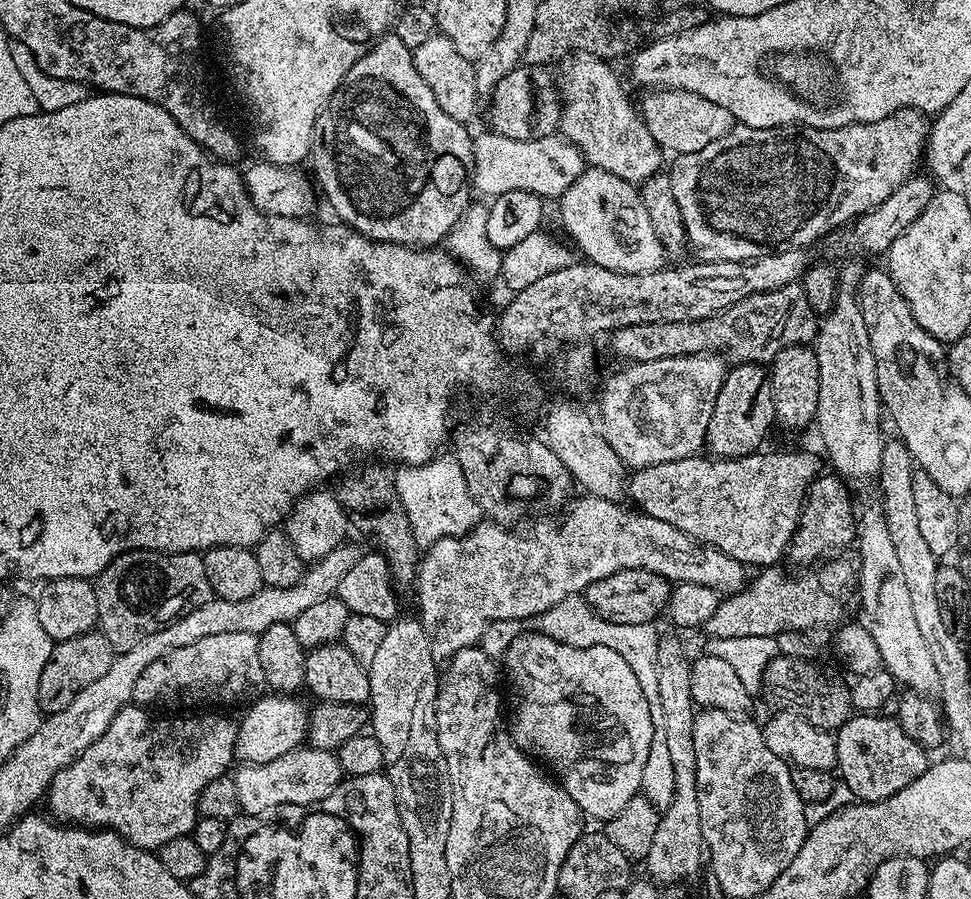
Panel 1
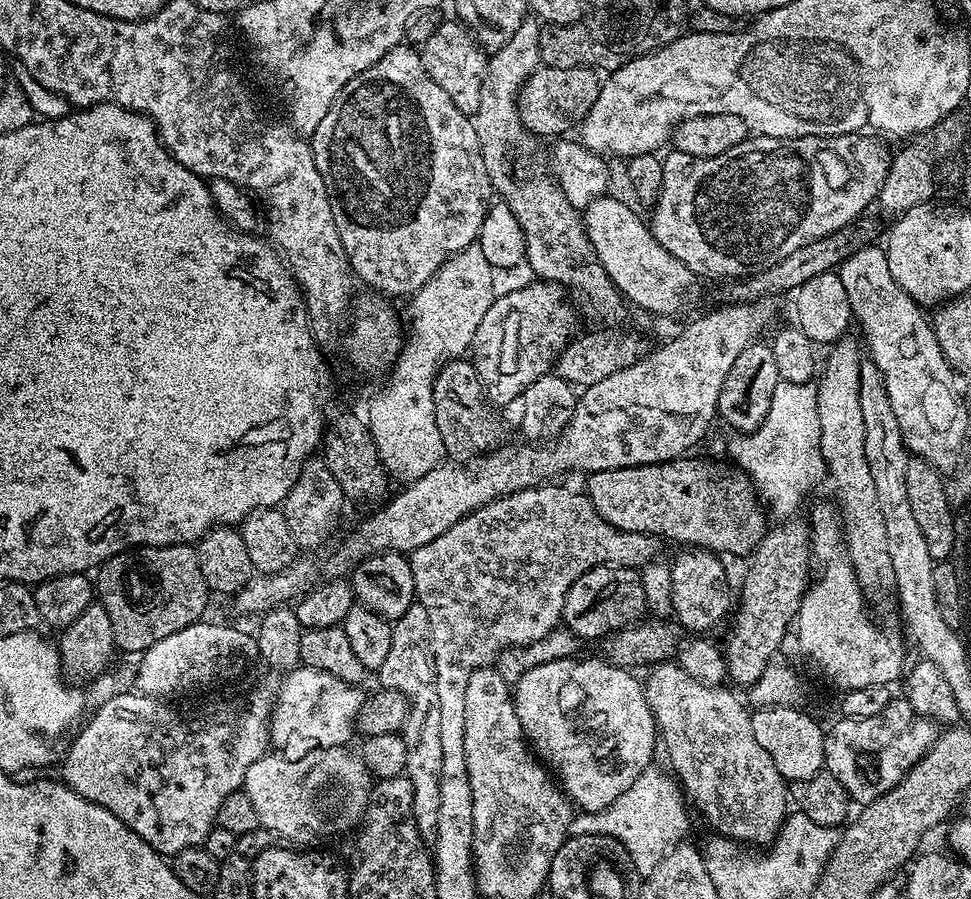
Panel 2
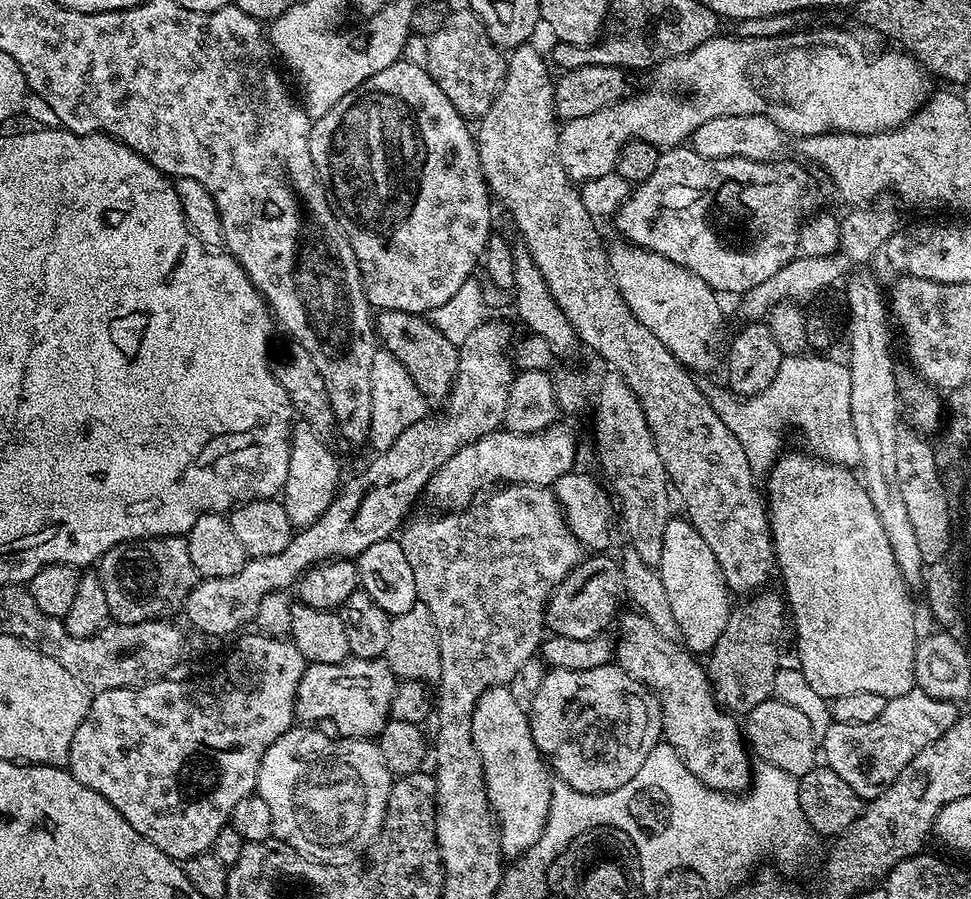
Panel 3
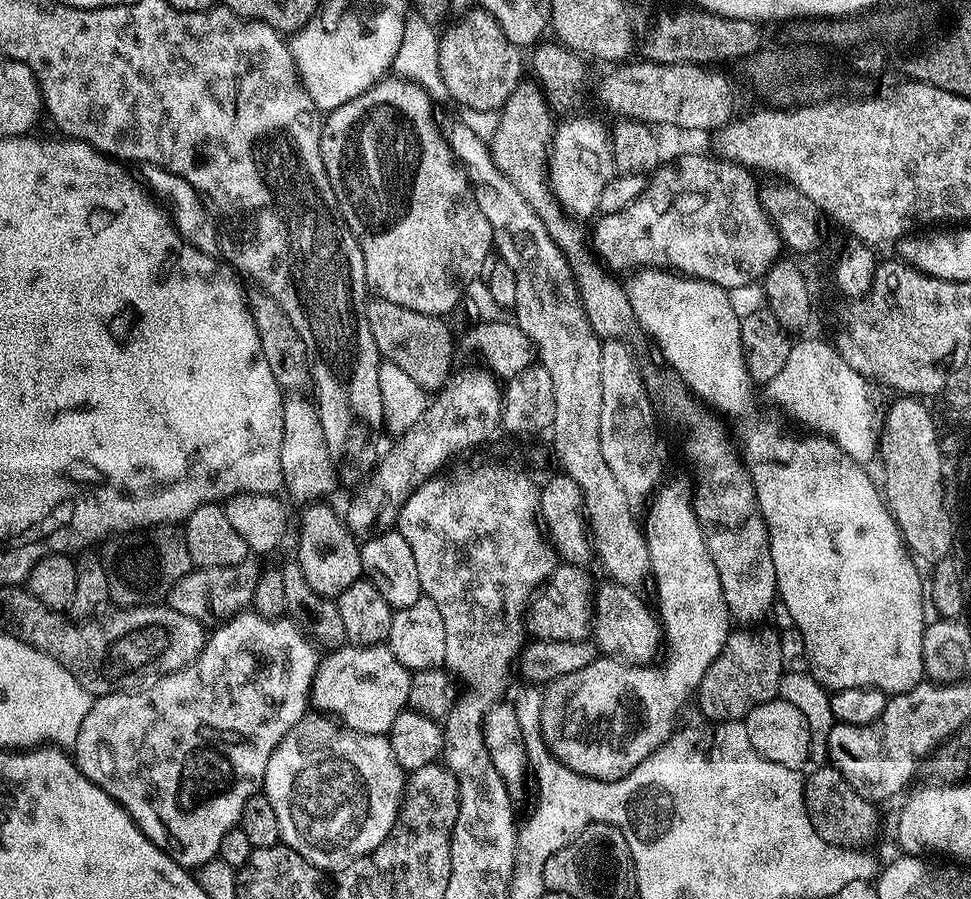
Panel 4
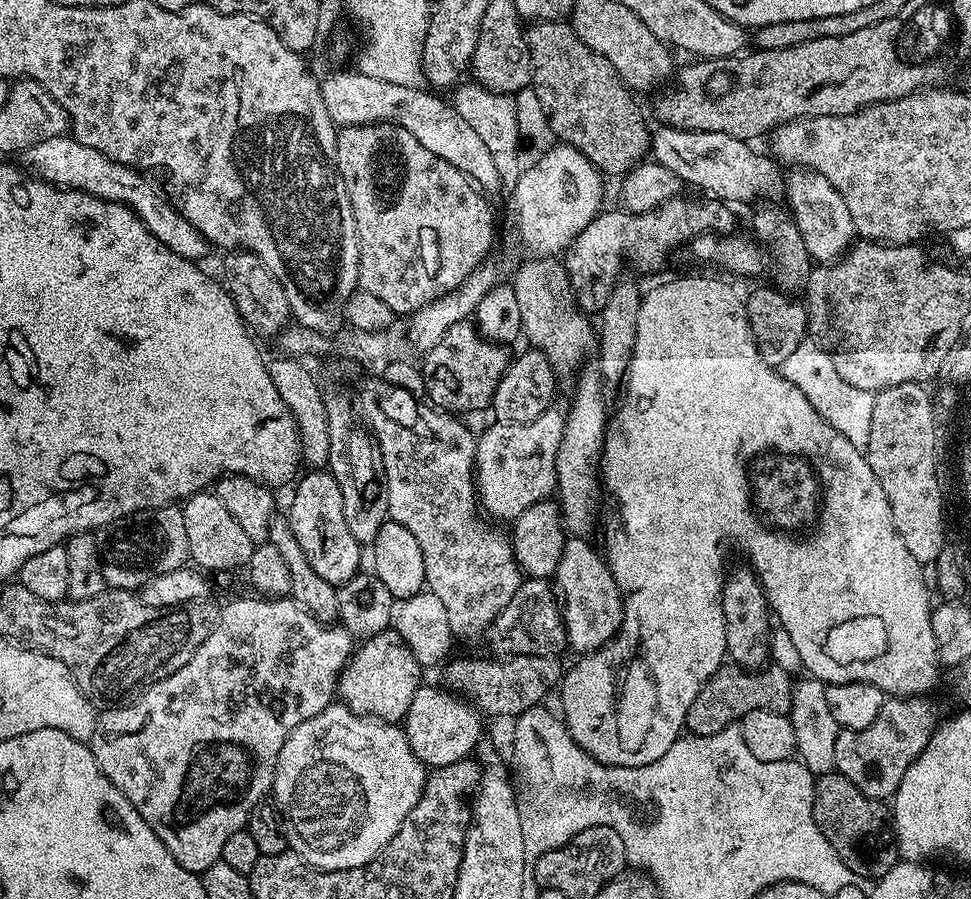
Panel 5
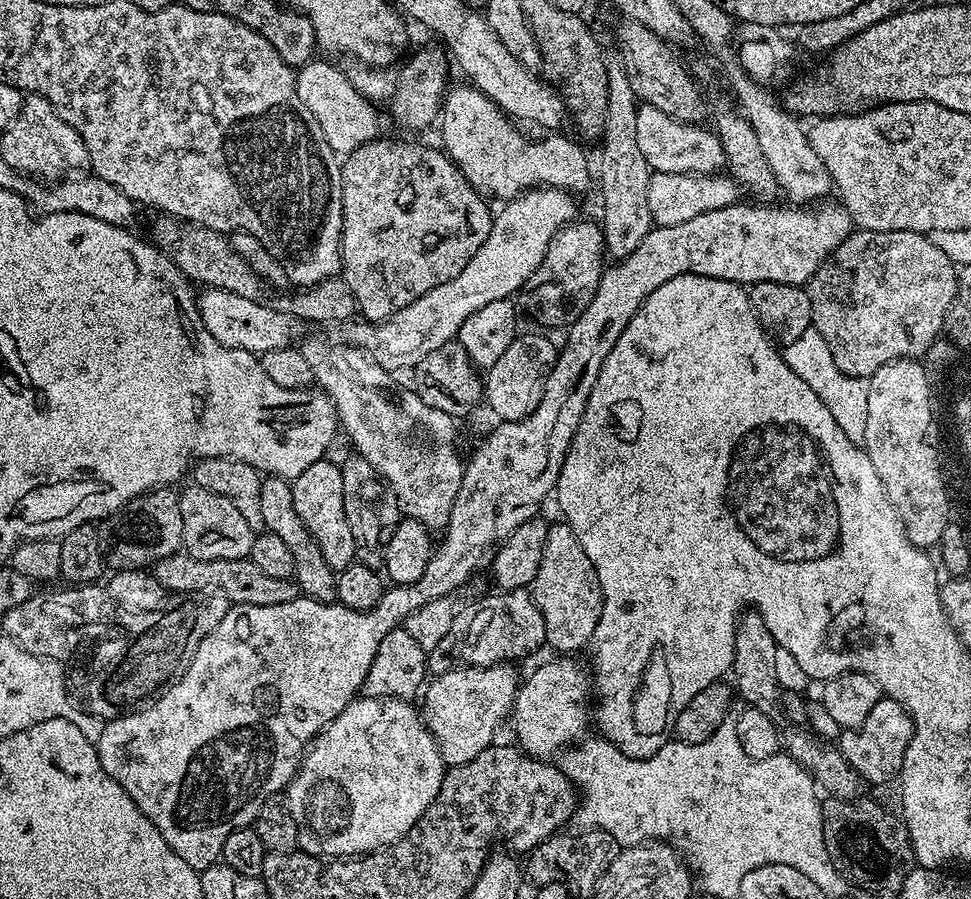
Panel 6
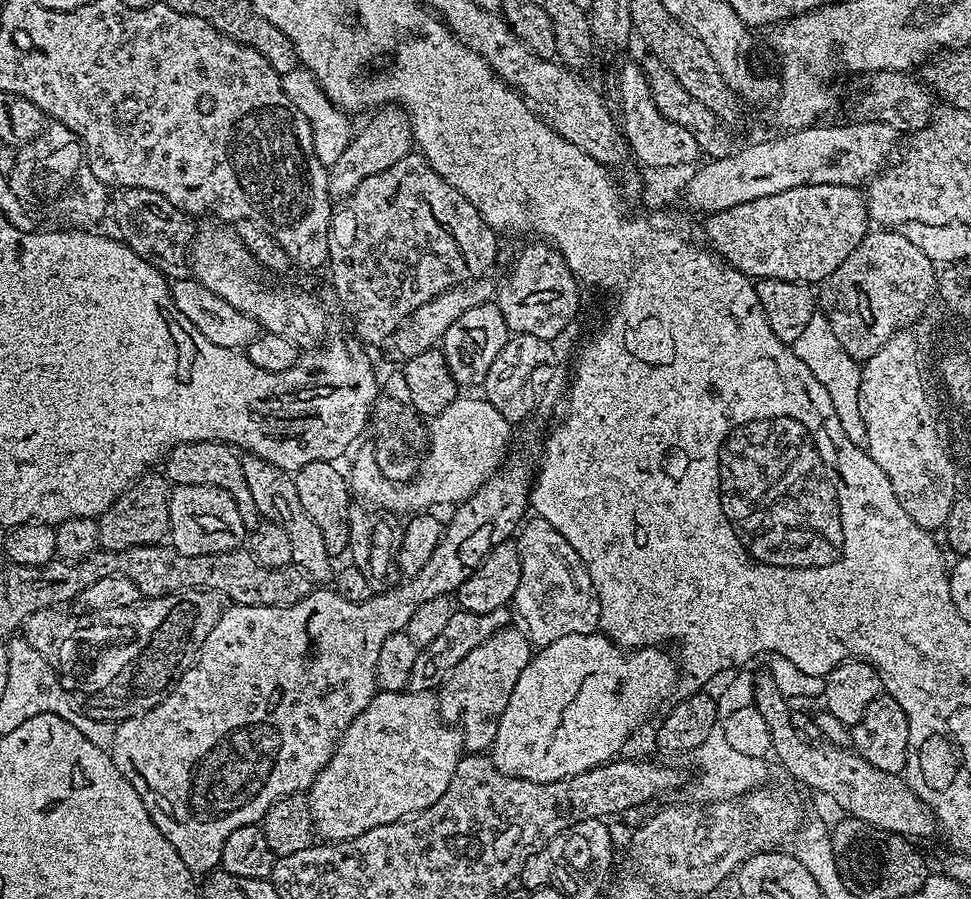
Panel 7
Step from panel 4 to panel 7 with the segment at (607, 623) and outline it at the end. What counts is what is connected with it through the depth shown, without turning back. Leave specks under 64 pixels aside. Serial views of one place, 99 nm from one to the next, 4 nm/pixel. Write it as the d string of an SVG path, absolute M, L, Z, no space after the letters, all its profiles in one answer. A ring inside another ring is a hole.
M538 515L523 521L519 536L522 578L518 578L514 612L516 608L520 615L519 623L529 641L537 649L542 649L550 646L550 642L558 642L558 638L566 638L566 634L597 631L600 626L600 603L596 588L590 582L590 574L582 558L578 558L574 546L570 546L570 542L566 542L566 538L550 526L550 522Z

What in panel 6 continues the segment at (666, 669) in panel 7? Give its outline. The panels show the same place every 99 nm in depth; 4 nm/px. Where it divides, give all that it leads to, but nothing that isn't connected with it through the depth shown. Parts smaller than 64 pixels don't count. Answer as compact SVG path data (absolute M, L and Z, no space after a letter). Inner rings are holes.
M556 658L536 668L516 689L510 724L516 727L515 743L533 758L552 758L559 748L572 744L590 728L590 676L576 658Z

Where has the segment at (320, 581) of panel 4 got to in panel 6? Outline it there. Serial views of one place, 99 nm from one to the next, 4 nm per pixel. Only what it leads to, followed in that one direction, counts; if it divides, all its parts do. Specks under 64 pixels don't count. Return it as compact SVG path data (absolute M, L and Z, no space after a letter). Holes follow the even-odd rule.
M325 458L314 462L314 466L307 470L302 470L302 474L298 474L298 478L291 481L294 510L298 510L298 518L302 518L318 550L322 550L326 566L330 566L337 573L357 559L354 534L350 534L350 522L346 522L340 469L339 463L335 464L332 458Z

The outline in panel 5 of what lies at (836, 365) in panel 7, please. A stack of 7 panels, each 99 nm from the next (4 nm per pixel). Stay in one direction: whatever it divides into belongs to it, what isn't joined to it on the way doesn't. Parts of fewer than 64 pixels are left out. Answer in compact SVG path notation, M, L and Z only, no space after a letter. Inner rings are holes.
M805 338L786 357L786 362L778 365L778 371L786 378L786 382L798 386L798 390L806 394L810 406L814 406L814 410L818 410L818 414L822 414L822 418L830 422L830 426L834 426L838 434L842 434L842 438L848 439L856 448L867 449L876 397L866 390L858 390L858 386L850 386L850 382L846 382L846 378L842 378L838 370L834 370L834 362L830 354L824 351L815 340Z

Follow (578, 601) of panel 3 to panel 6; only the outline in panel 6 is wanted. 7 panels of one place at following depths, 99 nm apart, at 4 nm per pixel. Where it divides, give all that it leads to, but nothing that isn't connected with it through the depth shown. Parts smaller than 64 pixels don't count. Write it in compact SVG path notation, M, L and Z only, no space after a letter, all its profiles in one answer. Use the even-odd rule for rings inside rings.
M515 588L513 592L503 590L495 593L497 596L488 596L481 604L468 604L464 609L457 611L450 622L450 630L446 630L442 642L438 646L427 649L428 672L433 677L446 674L455 668L489 668L491 664L506 664L517 662L523 656L536 652L546 644L546 622L542 622L542 614L532 600L532 593L528 588Z

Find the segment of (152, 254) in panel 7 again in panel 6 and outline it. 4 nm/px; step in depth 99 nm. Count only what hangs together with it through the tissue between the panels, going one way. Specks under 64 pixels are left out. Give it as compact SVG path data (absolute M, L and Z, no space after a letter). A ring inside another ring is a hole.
M160 214L155 218L157 220L152 224L151 243L155 244L161 252L166 253L174 262L174 266L178 266L178 270L182 270L182 274L197 285L221 288L224 291L232 291L234 294L241 295L242 298L266 301L267 305L274 310L296 316L312 326L324 324L327 320L346 320L345 322L348 322L357 315L356 300L350 294L342 278L324 280L321 284L315 284L313 288L288 290L292 292L284 292L281 296L268 298L269 285L261 276L254 274L254 270L246 260L232 249L225 233L215 232L201 224L191 224L189 220L180 220L176 216Z

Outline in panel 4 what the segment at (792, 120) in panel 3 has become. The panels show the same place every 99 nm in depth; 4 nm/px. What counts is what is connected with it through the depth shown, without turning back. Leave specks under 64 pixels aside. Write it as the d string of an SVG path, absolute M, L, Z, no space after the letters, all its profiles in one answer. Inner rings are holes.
M576 116L555 125L550 151L546 159L546 177L555 203L569 217L584 222L587 216L595 217L600 207L602 190L614 175L610 134L596 120Z

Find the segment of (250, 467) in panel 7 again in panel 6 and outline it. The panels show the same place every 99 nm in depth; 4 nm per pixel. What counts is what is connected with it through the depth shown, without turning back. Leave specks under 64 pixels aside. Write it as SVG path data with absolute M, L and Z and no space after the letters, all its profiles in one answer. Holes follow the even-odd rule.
M270 476L261 479L262 490L262 522L265 529L274 534L278 534L278 538L282 538L282 542L286 542L286 546L290 546L290 554L294 554L294 570L297 589L307 599L317 600L323 604L331 604L336 600L336 578L338 573L330 566L326 566L326 560L322 558L322 550L318 550L318 546L312 540L312 535L302 522L302 518L298 518L298 510L294 510L294 494L292 493L292 485L289 481L284 480L280 476Z

